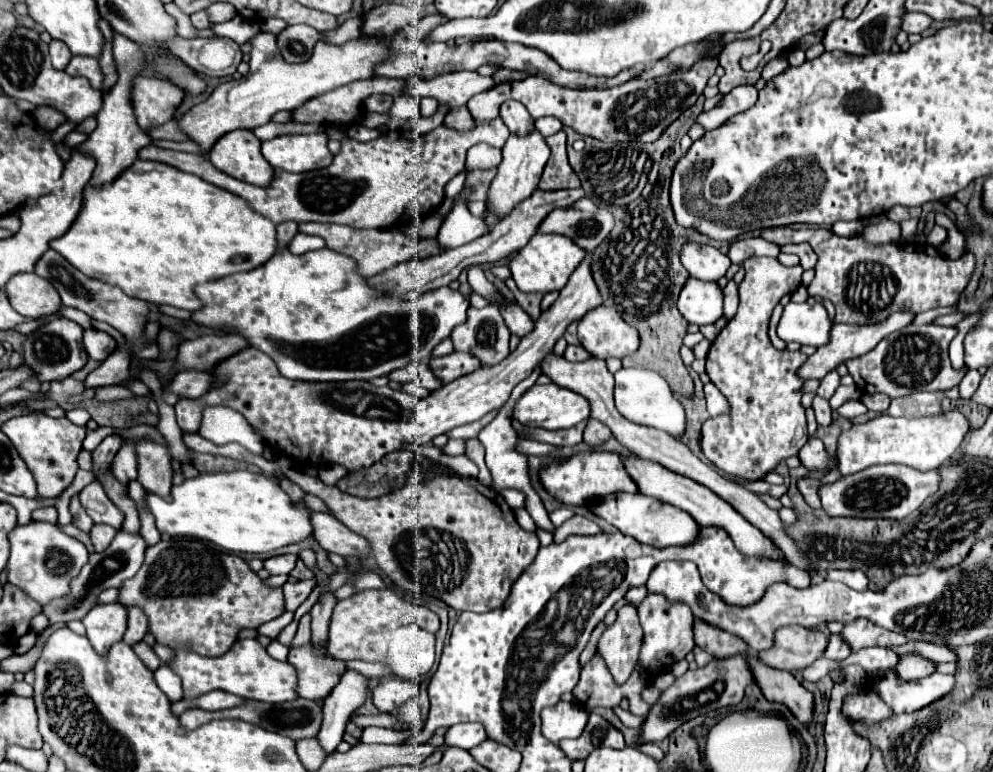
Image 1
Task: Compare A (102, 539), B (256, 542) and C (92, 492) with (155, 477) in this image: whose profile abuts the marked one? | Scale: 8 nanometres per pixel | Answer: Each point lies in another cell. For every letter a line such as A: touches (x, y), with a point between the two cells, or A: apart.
A: apart
B: touches (161, 496)
C: apart

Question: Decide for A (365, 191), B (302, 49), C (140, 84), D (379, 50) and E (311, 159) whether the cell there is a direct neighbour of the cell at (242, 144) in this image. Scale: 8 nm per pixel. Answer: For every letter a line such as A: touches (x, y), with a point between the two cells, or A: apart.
A: touches (238, 178)
B: apart
C: apart
D: touches (228, 133)
E: touches (265, 158)

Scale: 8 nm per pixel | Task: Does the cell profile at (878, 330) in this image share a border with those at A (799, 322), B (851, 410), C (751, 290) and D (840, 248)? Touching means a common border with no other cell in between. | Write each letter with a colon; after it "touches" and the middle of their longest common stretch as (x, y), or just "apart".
A: touches (829, 338)
B: apart
C: touches (801, 368)
D: touches (876, 322)

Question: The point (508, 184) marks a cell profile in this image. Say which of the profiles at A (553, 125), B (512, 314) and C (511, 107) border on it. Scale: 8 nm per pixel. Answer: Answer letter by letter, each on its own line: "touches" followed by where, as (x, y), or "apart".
A: touches (539, 132)
B: apart
C: touches (522, 137)

